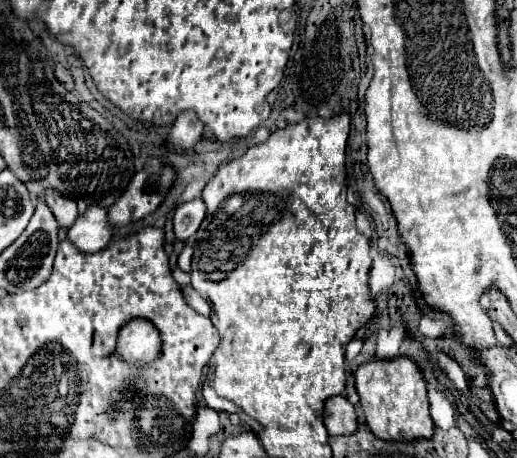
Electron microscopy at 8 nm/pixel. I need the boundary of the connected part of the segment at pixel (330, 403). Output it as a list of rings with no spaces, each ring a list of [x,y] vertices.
[[[335,395],[327,399],[323,421],[329,435],[347,435],[357,429],[357,413],[343,395]]]

